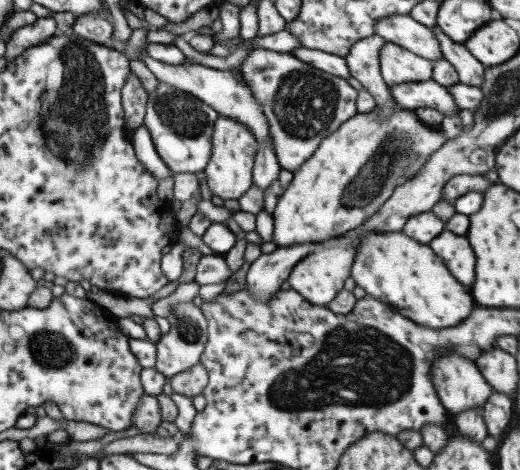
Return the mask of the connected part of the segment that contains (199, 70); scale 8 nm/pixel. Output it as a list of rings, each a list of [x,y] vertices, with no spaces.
[[[147,53],[141,55],[141,60],[145,63],[147,69],[155,75],[158,83],[167,83],[167,85],[171,85],[171,87],[175,87],[179,91],[187,91],[187,93],[211,107],[218,116],[242,123],[244,127],[251,131],[258,146],[263,146],[272,139],[270,137],[269,122],[265,118],[260,104],[257,102],[248,84],[245,84],[235,72],[211,69],[199,64],[183,63],[181,65],[171,65],[159,62],[149,57]]]

